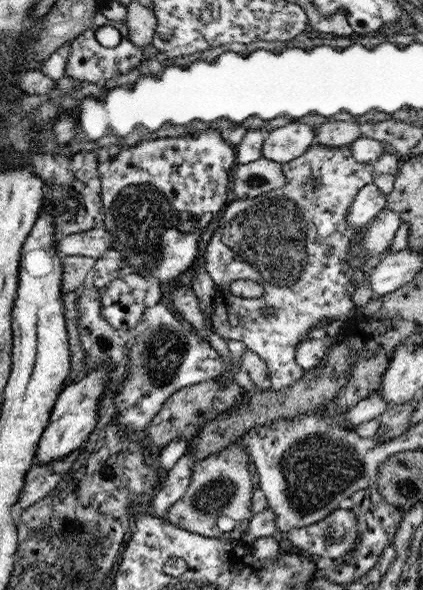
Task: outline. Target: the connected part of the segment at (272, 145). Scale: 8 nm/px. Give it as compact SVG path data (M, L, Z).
M286 124L268 132L262 149L263 156L284 165L302 156L314 144L315 129L308 124Z

